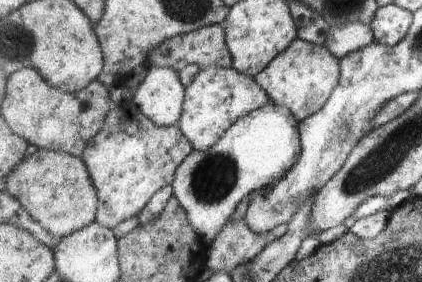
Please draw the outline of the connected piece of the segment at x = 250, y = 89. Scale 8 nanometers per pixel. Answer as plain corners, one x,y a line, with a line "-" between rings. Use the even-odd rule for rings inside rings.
233,67
202,68
186,88
185,104
178,126
195,150
206,151
213,148
238,120
256,112
270,101
269,94
255,78
246,76

